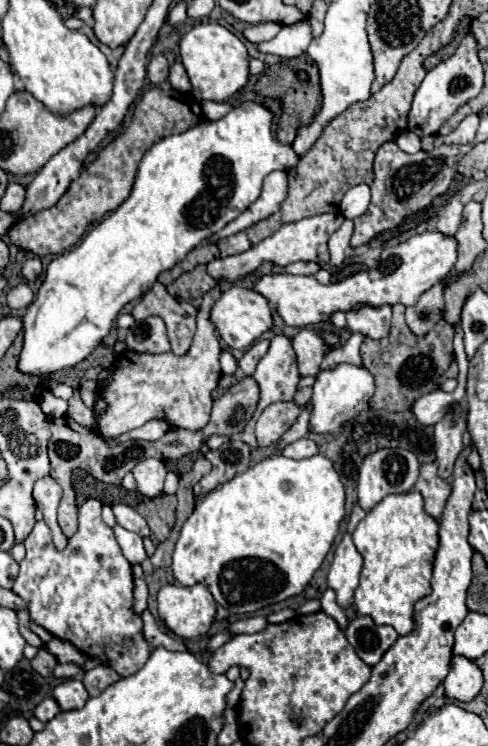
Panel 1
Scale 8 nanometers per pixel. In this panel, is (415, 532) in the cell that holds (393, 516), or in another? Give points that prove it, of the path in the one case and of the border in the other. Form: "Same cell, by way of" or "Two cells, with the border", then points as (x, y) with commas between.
Same cell, by way of (411, 521), (415, 531)

